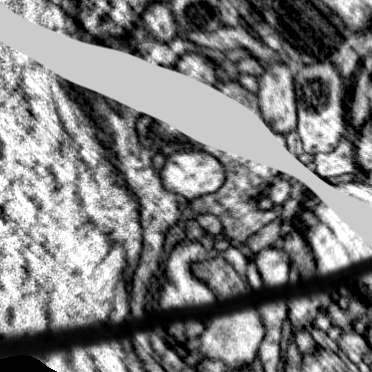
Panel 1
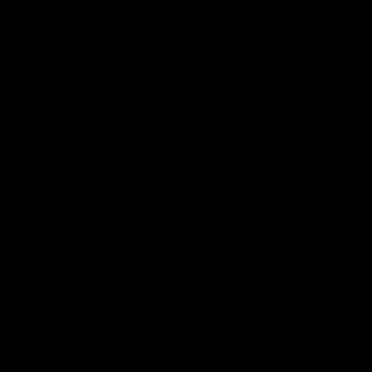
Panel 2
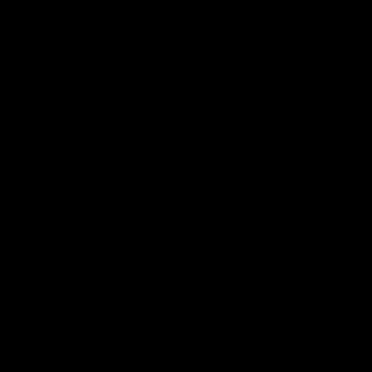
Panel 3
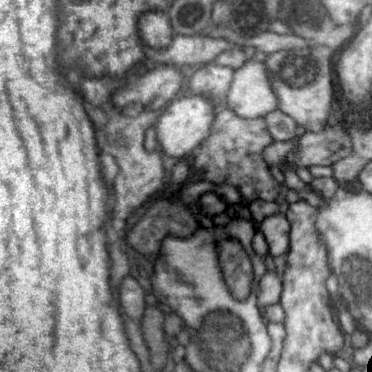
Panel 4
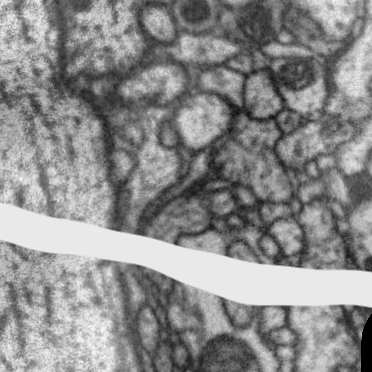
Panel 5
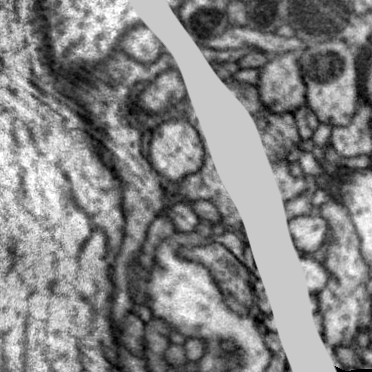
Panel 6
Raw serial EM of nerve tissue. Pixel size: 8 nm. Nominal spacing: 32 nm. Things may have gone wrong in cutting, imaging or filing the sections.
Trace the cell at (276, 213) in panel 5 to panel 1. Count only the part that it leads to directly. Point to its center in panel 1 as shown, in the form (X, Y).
(268, 236)

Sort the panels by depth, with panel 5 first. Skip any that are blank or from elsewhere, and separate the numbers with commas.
5, 4, 6, 1

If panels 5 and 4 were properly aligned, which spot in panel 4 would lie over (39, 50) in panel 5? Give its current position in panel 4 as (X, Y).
(31, 34)

